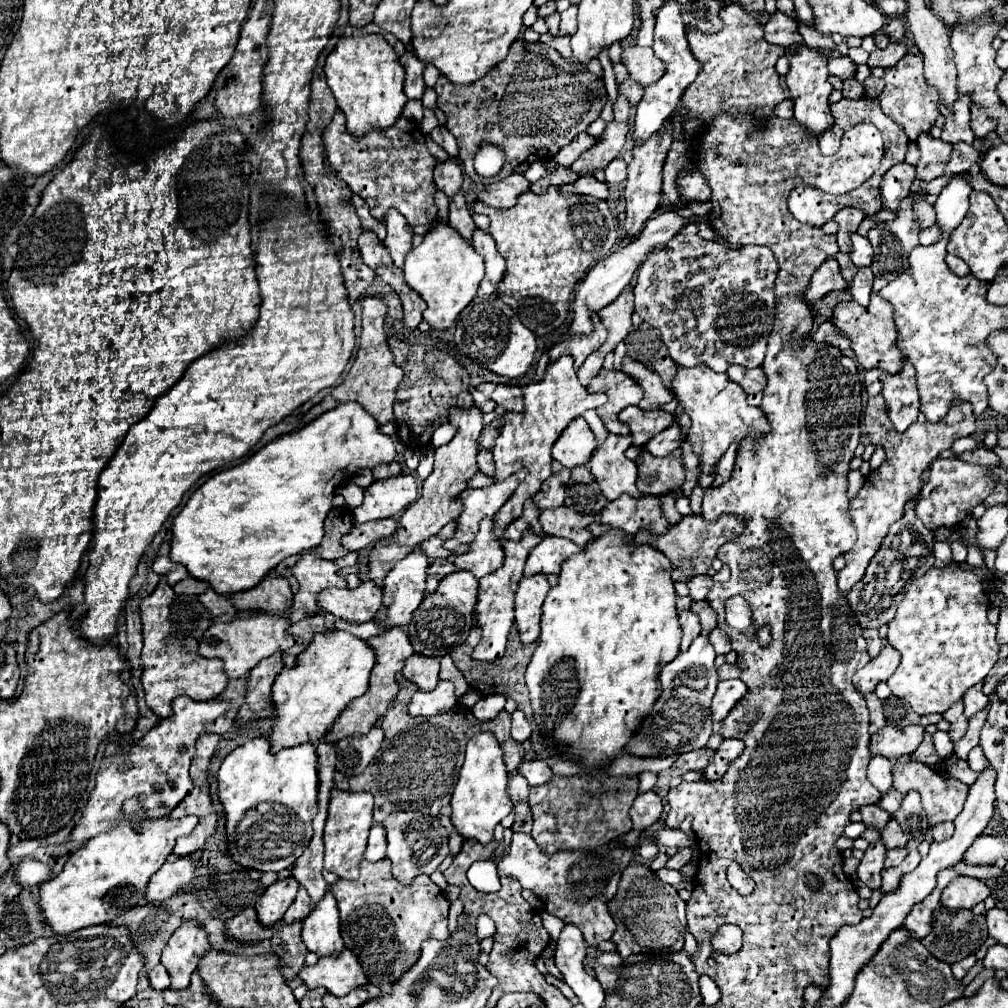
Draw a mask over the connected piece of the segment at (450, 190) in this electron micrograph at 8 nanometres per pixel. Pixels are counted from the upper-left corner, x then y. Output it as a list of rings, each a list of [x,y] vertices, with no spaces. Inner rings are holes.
[[[449,156],[443,162],[437,162],[435,166],[435,184],[439,190],[443,190],[449,198],[459,192],[463,184],[463,170],[457,158]]]

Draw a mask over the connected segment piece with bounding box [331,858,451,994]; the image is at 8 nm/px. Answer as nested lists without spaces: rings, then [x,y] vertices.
[[[389,858],[369,862],[363,860],[360,864],[359,880],[337,880],[331,886],[333,896],[337,898],[337,906],[341,912],[341,936],[347,948],[351,948],[357,956],[359,962],[369,976],[369,982],[379,986],[383,994],[391,992],[391,982],[397,980],[405,972],[405,968],[413,966],[415,960],[421,954],[421,942],[427,938],[437,938],[437,940],[447,940],[451,936],[449,924],[447,924],[447,912],[449,912],[449,900],[445,898],[443,890],[431,882],[429,876],[417,876],[413,884],[405,886],[399,880],[393,878],[391,874],[392,863]]]

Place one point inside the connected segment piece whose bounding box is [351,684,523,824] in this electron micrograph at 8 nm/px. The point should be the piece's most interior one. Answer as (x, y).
(417, 767)

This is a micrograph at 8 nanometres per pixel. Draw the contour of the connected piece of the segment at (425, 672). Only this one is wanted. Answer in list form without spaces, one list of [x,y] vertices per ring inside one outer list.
[[[413,654],[409,656],[409,660],[405,660],[405,666],[401,672],[407,680],[415,682],[421,690],[429,692],[439,682],[439,660],[433,656]]]

